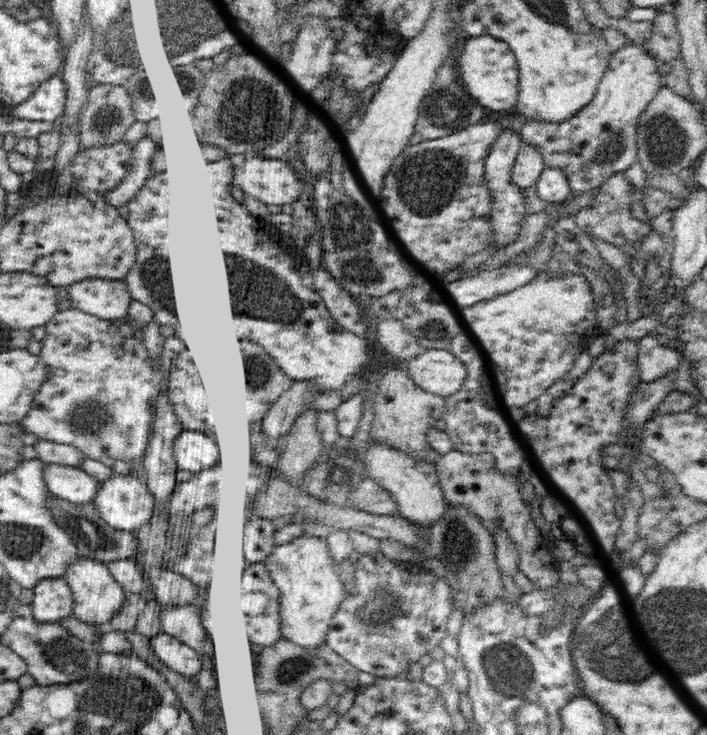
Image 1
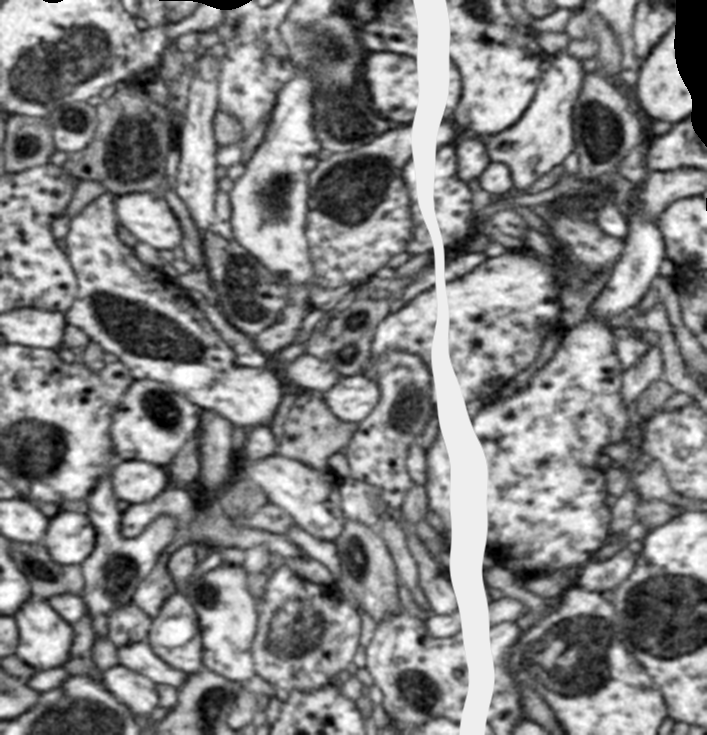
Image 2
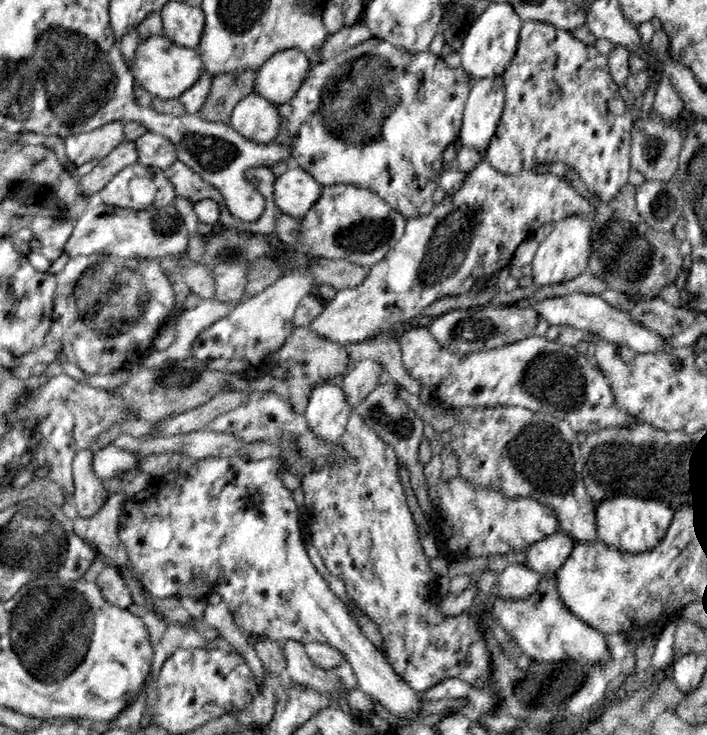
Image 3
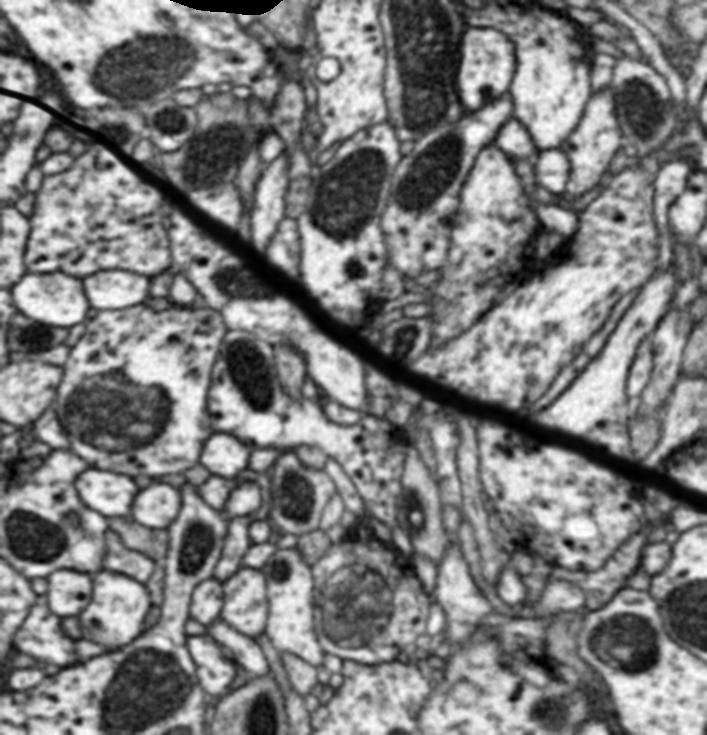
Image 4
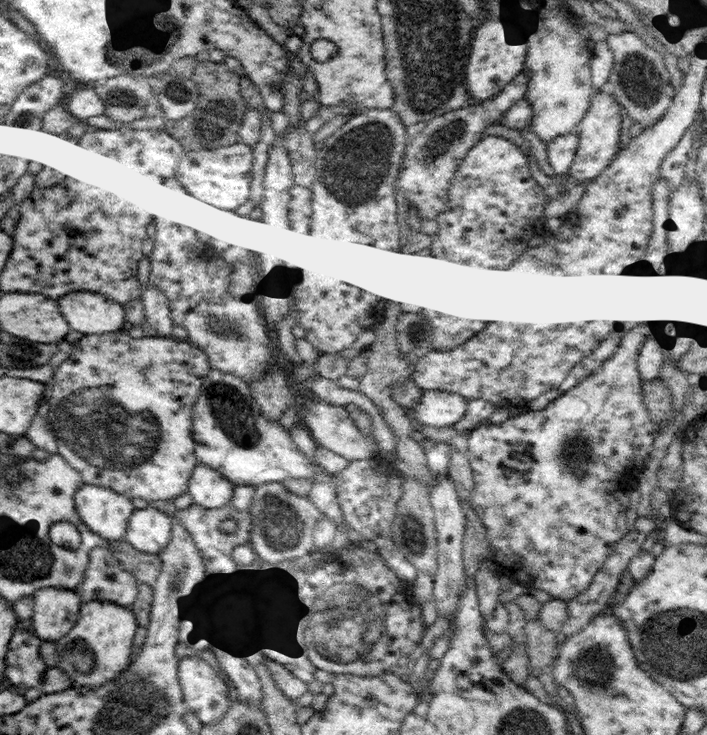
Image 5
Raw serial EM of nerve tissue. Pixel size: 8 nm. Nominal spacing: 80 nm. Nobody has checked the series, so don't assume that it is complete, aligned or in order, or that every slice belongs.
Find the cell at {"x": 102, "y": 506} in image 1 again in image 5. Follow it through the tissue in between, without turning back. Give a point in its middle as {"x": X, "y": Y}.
{"x": 150, "y": 531}

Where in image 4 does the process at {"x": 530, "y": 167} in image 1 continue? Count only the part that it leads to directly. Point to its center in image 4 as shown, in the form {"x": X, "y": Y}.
{"x": 515, "y": 140}

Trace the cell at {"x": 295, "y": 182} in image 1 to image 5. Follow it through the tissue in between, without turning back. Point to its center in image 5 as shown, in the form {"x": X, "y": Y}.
{"x": 220, "y": 178}

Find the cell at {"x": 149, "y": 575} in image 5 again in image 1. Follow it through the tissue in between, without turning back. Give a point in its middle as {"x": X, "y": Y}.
{"x": 87, "y": 529}

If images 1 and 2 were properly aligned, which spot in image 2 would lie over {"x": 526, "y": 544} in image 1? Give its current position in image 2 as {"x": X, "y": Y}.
{"x": 426, "y": 571}

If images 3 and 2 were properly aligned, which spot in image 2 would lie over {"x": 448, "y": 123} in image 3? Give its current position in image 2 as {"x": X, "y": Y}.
{"x": 41, "y": 358}

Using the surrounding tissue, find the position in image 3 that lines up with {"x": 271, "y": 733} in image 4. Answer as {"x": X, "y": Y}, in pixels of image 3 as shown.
{"x": 8, "y": 194}

